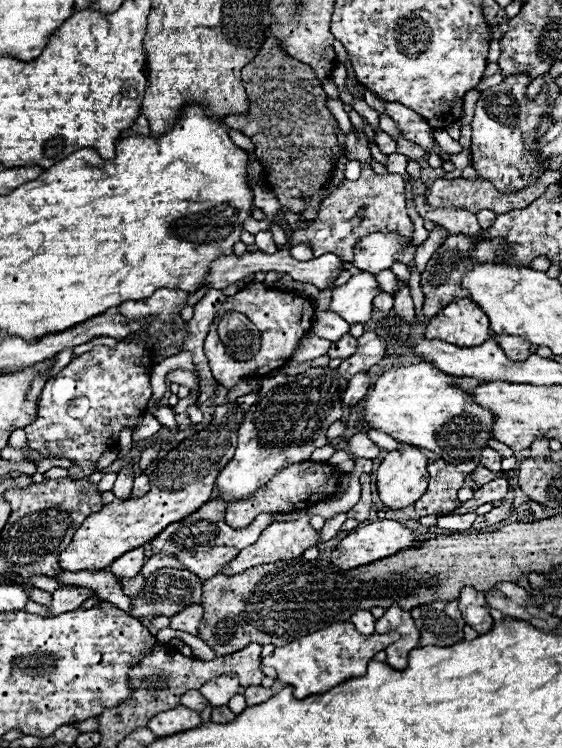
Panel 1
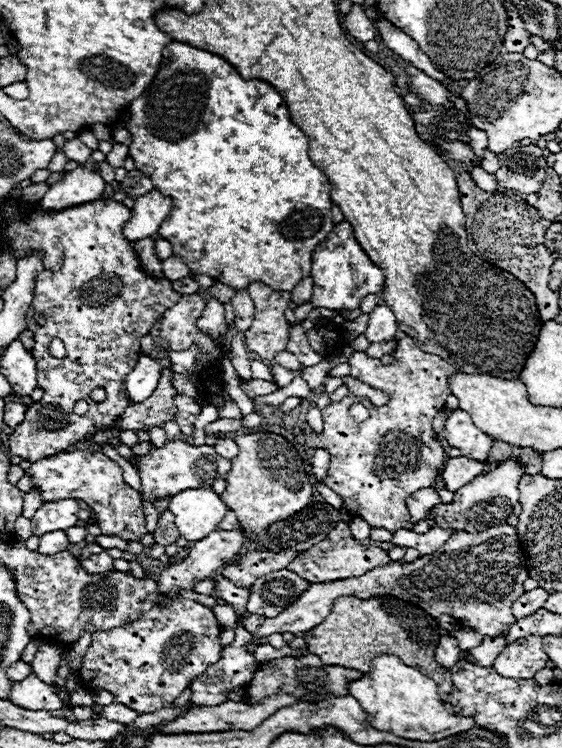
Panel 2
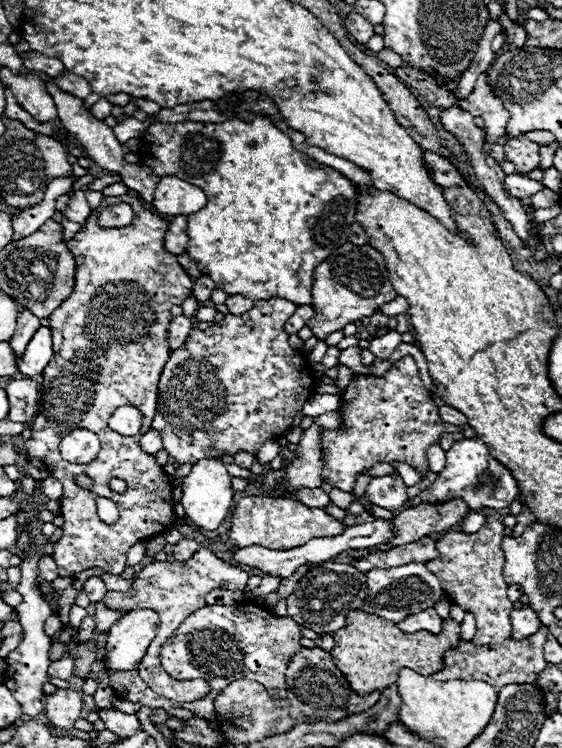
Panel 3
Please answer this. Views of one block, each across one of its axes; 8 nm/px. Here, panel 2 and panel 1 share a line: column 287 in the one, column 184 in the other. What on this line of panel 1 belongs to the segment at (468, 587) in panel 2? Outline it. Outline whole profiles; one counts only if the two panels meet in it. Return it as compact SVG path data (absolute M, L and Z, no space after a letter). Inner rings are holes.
M188 606L188 610L182 610L180 614L170 618L170 628L198 636L200 620L202 620L202 606Z

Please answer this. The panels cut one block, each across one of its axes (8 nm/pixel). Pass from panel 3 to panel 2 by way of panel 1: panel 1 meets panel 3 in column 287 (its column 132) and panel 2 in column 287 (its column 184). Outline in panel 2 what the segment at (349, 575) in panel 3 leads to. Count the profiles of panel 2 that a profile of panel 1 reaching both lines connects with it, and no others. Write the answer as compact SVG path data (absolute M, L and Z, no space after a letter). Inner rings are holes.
M280 570L276 574L268 574L256 580L250 588L248 596L248 614L260 614L264 618L274 618L280 610L288 608L296 598L308 590L308 582L304 582L292 570Z

